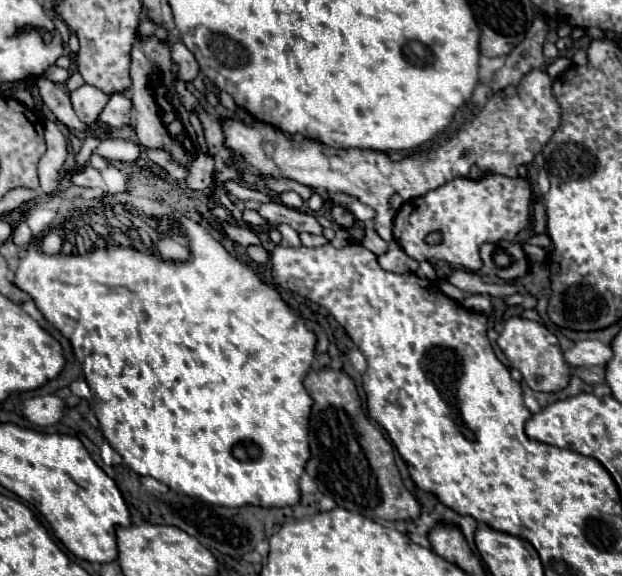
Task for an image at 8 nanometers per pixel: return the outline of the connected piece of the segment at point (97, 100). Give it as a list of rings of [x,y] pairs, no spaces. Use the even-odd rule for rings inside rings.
[[[84,84],[78,90],[70,92],[72,106],[74,106],[76,114],[80,116],[80,120],[84,120],[86,124],[94,124],[98,120],[100,112],[104,110],[104,106],[110,100],[110,96],[112,94],[106,94],[100,88],[94,88],[90,84]]]

